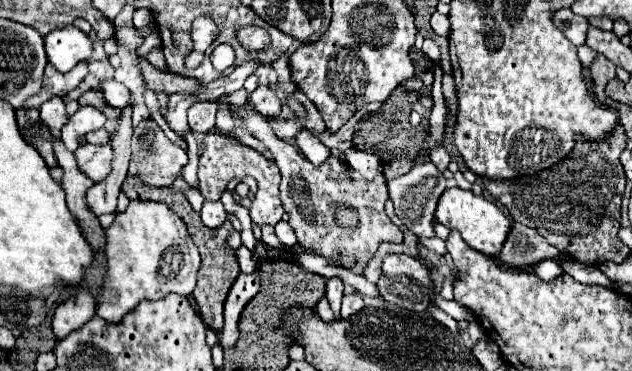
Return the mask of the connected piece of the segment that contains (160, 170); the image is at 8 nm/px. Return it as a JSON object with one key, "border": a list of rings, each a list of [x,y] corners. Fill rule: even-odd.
{"border":[[[153,120],[139,122],[133,132],[133,154],[127,176],[137,176],[149,186],[169,186],[169,176],[171,180],[175,178],[175,160],[181,168],[187,160],[185,152],[167,140]],[[167,154],[171,156],[167,158]]]}

